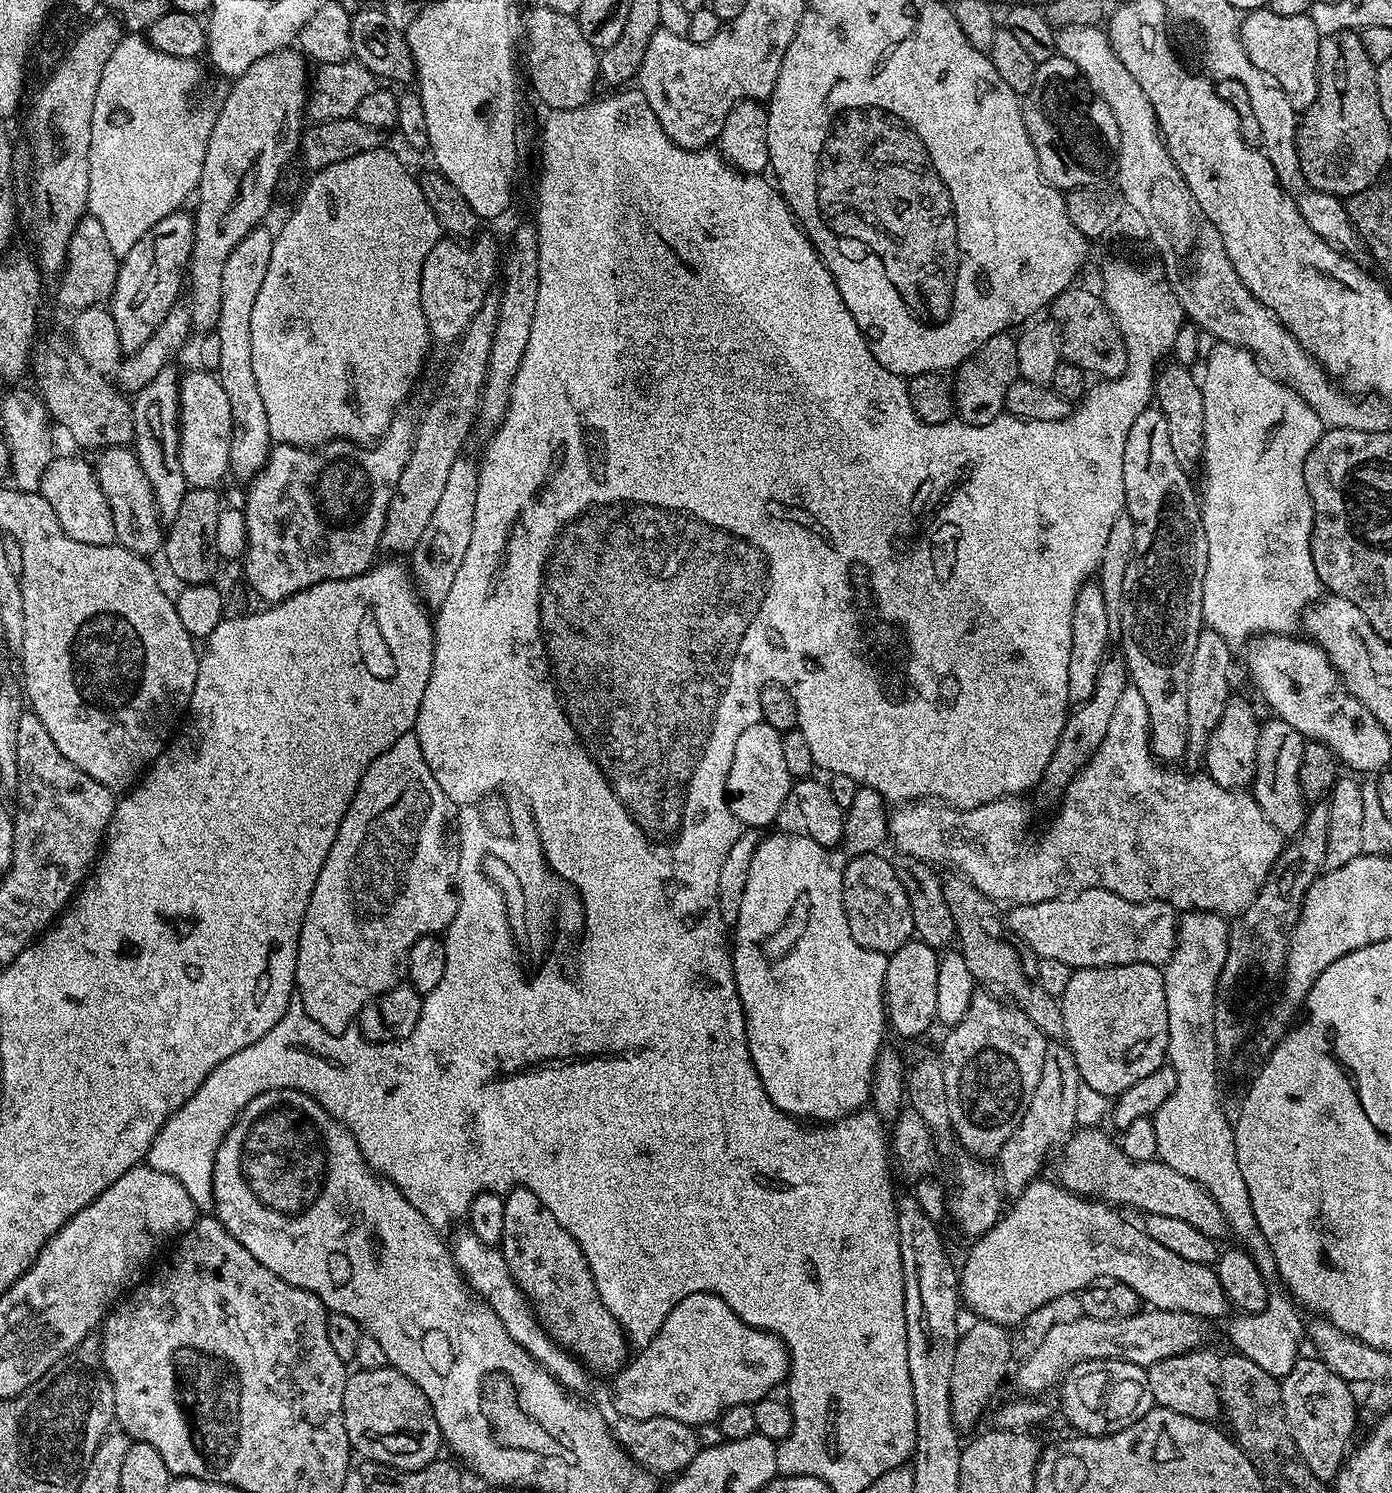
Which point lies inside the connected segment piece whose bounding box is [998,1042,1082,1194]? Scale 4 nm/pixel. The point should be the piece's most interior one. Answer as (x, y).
(1049, 1121)

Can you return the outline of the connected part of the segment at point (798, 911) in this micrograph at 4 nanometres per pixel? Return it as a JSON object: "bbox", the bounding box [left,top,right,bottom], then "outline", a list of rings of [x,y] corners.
{"bbox":[730,832,888,1122],"outline":[[[776,832],[757,843],[754,858],[750,862],[750,874],[746,878],[746,890],[742,894],[742,910],[738,910],[734,925],[736,940],[734,936],[730,948],[732,969],[738,998],[744,1007],[744,1028],[748,1031],[750,1058],[770,1102],[779,1112],[785,1112],[800,1122],[835,1122],[861,1111],[869,1103],[872,1094],[872,1071],[876,1069],[876,1060],[885,1047],[884,979],[888,956],[858,947],[854,942],[854,934],[850,934],[850,922],[846,922],[842,893],[842,874],[848,863],[840,859],[839,851],[819,852],[816,843],[807,834],[797,832]]]}

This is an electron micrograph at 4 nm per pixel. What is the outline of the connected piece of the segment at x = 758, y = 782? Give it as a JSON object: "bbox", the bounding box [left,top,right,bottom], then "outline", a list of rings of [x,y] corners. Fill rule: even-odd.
{"bbox":[726,722,794,830],"outline":[[[763,722],[746,726],[746,731],[734,746],[734,762],[730,766],[730,774],[726,782],[728,809],[734,814],[734,818],[748,830],[761,830],[760,828],[766,827],[767,824],[774,823],[776,815],[783,810],[784,803],[789,803],[793,783],[794,778],[790,770],[786,770],[786,762],[782,755],[782,733],[774,726]]]}

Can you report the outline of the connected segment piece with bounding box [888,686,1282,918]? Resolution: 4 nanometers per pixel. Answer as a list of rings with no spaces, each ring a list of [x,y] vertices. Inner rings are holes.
[[[1129,686],[1125,688],[1122,698],[1118,701],[1114,714],[1110,714],[1110,726],[1106,729],[1106,738],[1102,738],[1102,746],[1098,746],[1094,758],[1090,758],[1090,762],[1086,762],[1083,770],[1069,782],[1068,789],[1065,790],[1062,797],[1062,803],[1059,805],[1061,808],[1057,810],[1052,825],[1037,840],[1028,836],[1028,808],[1023,804],[1023,799],[1020,798],[1005,798],[990,802],[986,806],[965,809],[949,808],[947,804],[939,802],[909,802],[896,810],[896,813],[894,811],[891,813],[888,821],[888,835],[891,843],[896,843],[903,855],[912,856],[921,864],[931,864],[937,869],[953,868],[956,871],[953,873],[959,874],[971,883],[986,898],[997,902],[1005,900],[1008,906],[1050,902],[1069,894],[1082,892],[1085,888],[1101,888],[1102,890],[1110,890],[1135,904],[1161,900],[1163,904],[1168,904],[1177,910],[1183,910],[1185,913],[1212,912],[1214,915],[1225,918],[1235,918],[1246,906],[1250,906],[1250,902],[1254,902],[1254,898],[1262,890],[1264,883],[1268,881],[1268,875],[1272,873],[1272,867],[1276,864],[1276,859],[1280,857],[1281,834],[1274,830],[1274,826],[1270,826],[1270,822],[1266,822],[1266,814],[1262,814],[1258,802],[1250,794],[1244,793],[1243,796],[1240,793],[1243,791],[1222,788],[1218,786],[1218,782],[1214,782],[1206,774],[1189,774],[1187,771],[1184,771],[1185,773],[1175,772],[1172,768],[1175,767],[1165,766],[1154,759],[1148,743],[1146,702],[1142,699],[1142,694],[1138,694],[1136,688]]]

